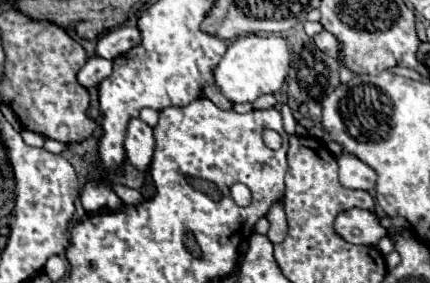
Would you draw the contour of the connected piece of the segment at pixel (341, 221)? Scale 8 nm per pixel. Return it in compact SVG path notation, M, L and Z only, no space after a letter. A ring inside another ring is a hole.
M351 209L343 211L335 219L335 231L349 243L375 247L381 237L387 235L387 229L381 225L379 217L373 211Z

